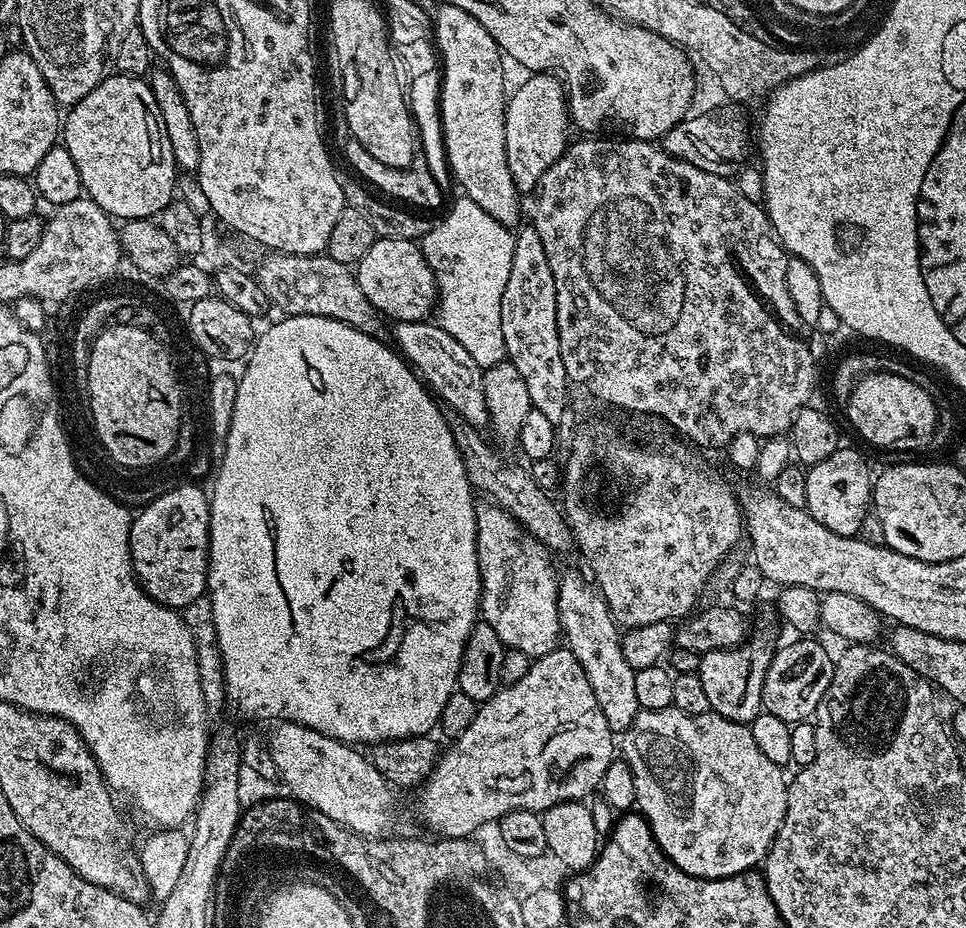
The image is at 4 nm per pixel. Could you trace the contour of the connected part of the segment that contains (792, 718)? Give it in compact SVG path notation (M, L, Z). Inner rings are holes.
M796 638L785 648L777 647L772 654L770 670L766 670L766 682L762 686L763 711L782 718L789 726L815 717L816 708L822 702L830 686L834 667L833 653L828 653L816 638Z

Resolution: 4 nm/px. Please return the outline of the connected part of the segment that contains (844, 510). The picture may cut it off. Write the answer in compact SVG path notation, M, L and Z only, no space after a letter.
M842 446L826 462L818 462L807 469L806 478L806 511L812 515L826 530L834 530L834 534L843 536L855 536L862 526L862 518L869 515L870 505L872 504L872 490L874 487L873 477L868 477L868 464L848 446Z

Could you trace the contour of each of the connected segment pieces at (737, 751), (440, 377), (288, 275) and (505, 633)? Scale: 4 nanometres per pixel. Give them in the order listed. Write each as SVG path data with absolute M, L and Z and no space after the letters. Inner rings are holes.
M674 707L662 710L641 710L630 723L629 728L622 733L622 739L624 741L621 744L619 741L618 752L623 761L628 764L629 772L633 776L634 794L636 795L635 807L638 809L639 815L648 821L648 827L654 834L657 846L672 863L677 864L681 870L691 876L699 876L702 880L717 880L723 876L733 876L739 872L755 869L768 855L770 846L774 842L786 814L789 781L786 776L784 780L785 769L779 764L770 762L770 758L766 758L766 754L762 754L762 750L758 750L758 742L754 742L754 734L749 725L739 724L715 714L691 716L685 712L679 712Z
M427 320L397 321L394 325L397 349L415 367L429 389L453 412L478 429L489 425L483 368L478 366L456 338L442 330L439 323Z
M269 251L254 268L254 275L266 290L269 303L275 307L277 304L284 316L326 317L374 337L382 334L383 317L358 286L353 269L326 254L304 256Z
M499 506L476 509L476 549L480 567L480 616L502 638L505 649L513 648L535 658L553 652L561 643L562 633L558 612L558 572L552 569L553 557L536 540L522 531L521 525L508 511Z

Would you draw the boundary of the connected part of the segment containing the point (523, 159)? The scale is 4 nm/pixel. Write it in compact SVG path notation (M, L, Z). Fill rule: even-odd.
M532 74L527 78L529 80L525 84L517 86L513 96L511 93L507 97L504 106L506 162L510 166L514 186L521 194L531 193L535 189L542 174L546 174L548 167L560 160L570 143L570 117L565 85L552 74Z

